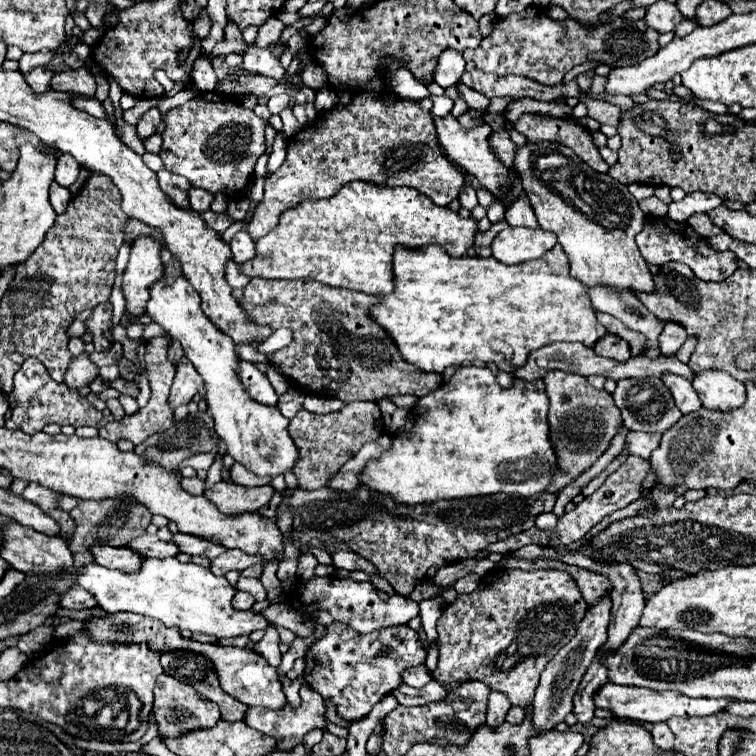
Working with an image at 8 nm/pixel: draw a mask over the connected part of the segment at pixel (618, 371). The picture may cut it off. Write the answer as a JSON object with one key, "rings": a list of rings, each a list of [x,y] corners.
{"rings":[[[554,342],[554,344],[546,344],[538,350],[534,350],[526,364],[516,368],[512,372],[512,376],[516,378],[524,378],[524,380],[538,380],[538,378],[544,378],[544,374],[548,370],[564,370],[564,372],[572,372],[572,374],[582,374],[582,376],[592,376],[592,374],[602,374],[606,378],[612,378],[612,380],[624,380],[624,378],[644,378],[644,376],[660,376],[662,372],[672,372],[672,374],[678,374],[686,380],[692,380],[694,372],[682,364],[676,356],[658,356],[658,358],[652,358],[648,360],[646,356],[632,356],[630,360],[624,360],[624,362],[618,362],[618,360],[612,360],[612,358],[602,358],[594,352],[594,348],[586,346],[586,344],[574,344],[574,342]]]}

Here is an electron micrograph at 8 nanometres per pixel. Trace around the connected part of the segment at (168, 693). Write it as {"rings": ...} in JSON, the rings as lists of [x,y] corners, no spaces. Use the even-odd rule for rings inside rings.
{"rings":[[[162,674],[160,680],[156,682],[154,714],[158,720],[158,736],[160,738],[176,736],[180,732],[188,732],[188,730],[196,730],[196,728],[210,728],[220,720],[220,710],[216,708],[216,704],[200,698],[200,694],[192,686],[180,682],[180,680],[174,680],[168,674]],[[164,720],[168,720],[168,722],[164,722]]]}

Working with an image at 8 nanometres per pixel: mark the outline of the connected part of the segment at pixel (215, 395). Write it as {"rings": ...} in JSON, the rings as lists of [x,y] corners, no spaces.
{"rings":[[[176,276],[172,284],[164,278],[156,280],[150,286],[150,300],[146,304],[146,314],[160,324],[172,338],[176,338],[184,354],[190,358],[194,368],[206,382],[206,404],[210,414],[216,422],[218,436],[226,442],[228,454],[240,462],[244,468],[254,472],[256,476],[272,476],[286,474],[294,468],[298,460],[298,448],[288,434],[290,420],[282,416],[278,406],[264,406],[252,400],[244,390],[240,380],[236,378],[238,372],[238,354],[232,338],[224,332],[216,330],[214,324],[204,316],[200,308],[200,294],[192,288],[186,276]]]}

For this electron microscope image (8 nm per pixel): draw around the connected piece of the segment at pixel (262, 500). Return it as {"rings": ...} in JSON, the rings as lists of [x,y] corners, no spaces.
{"rings":[[[218,482],[212,488],[204,490],[204,496],[216,504],[224,516],[240,516],[248,512],[258,512],[264,504],[270,502],[274,494],[272,486],[246,488],[232,482]]]}

